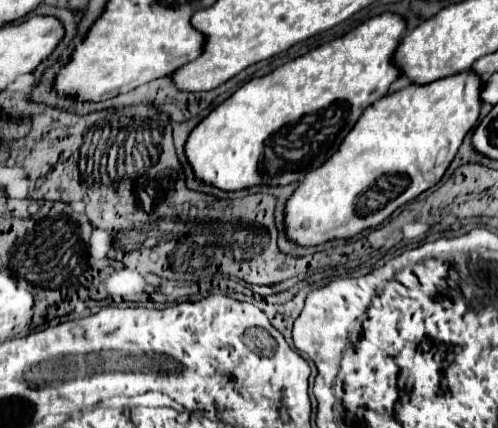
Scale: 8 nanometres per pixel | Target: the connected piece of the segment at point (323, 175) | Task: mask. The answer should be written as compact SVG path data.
M461 72L443 80L435 80L427 86L407 86L373 102L357 120L347 138L343 138L339 150L321 168L311 170L311 174L307 174L299 182L297 190L287 198L283 210L285 236L297 246L319 246L331 240L353 240L363 230L377 228L399 206L435 186L449 168L465 134L477 124L481 108L479 86L479 78L471 78L471 72Z

